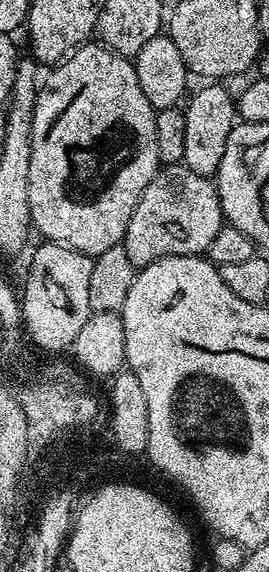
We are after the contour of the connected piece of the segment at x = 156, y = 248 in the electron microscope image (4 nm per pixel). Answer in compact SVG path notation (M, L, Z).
M183 163L166 165L158 168L151 183L147 183L147 187L127 223L123 242L127 251L127 259L131 259L134 270L140 271L164 257L195 257L208 254L211 239L215 239L215 235L219 235L222 224L221 200L217 194L216 184L208 177L195 175L195 171L191 171Z

